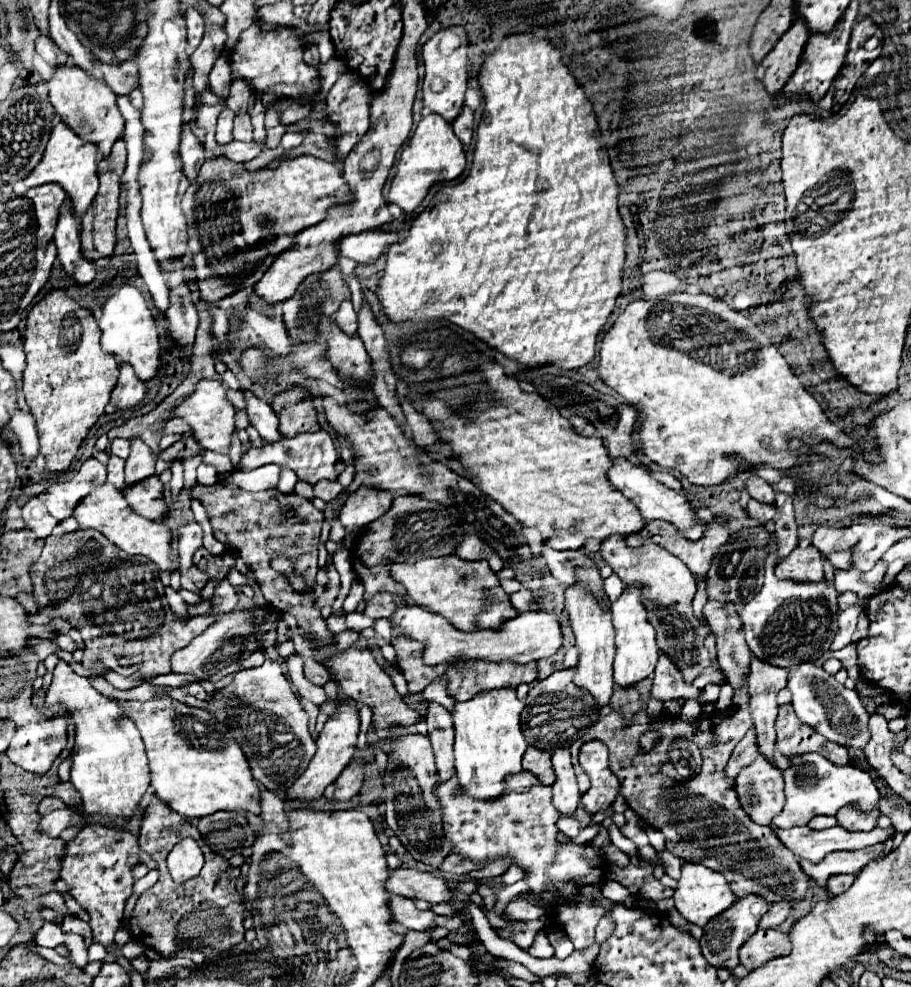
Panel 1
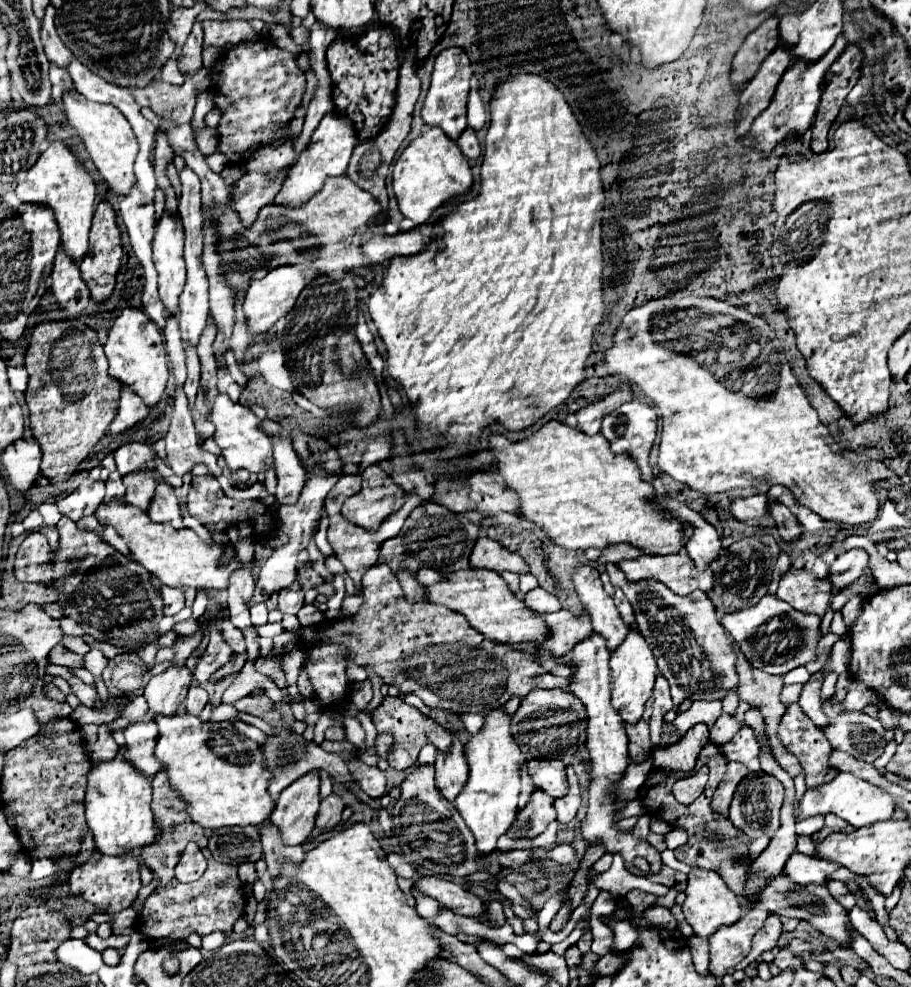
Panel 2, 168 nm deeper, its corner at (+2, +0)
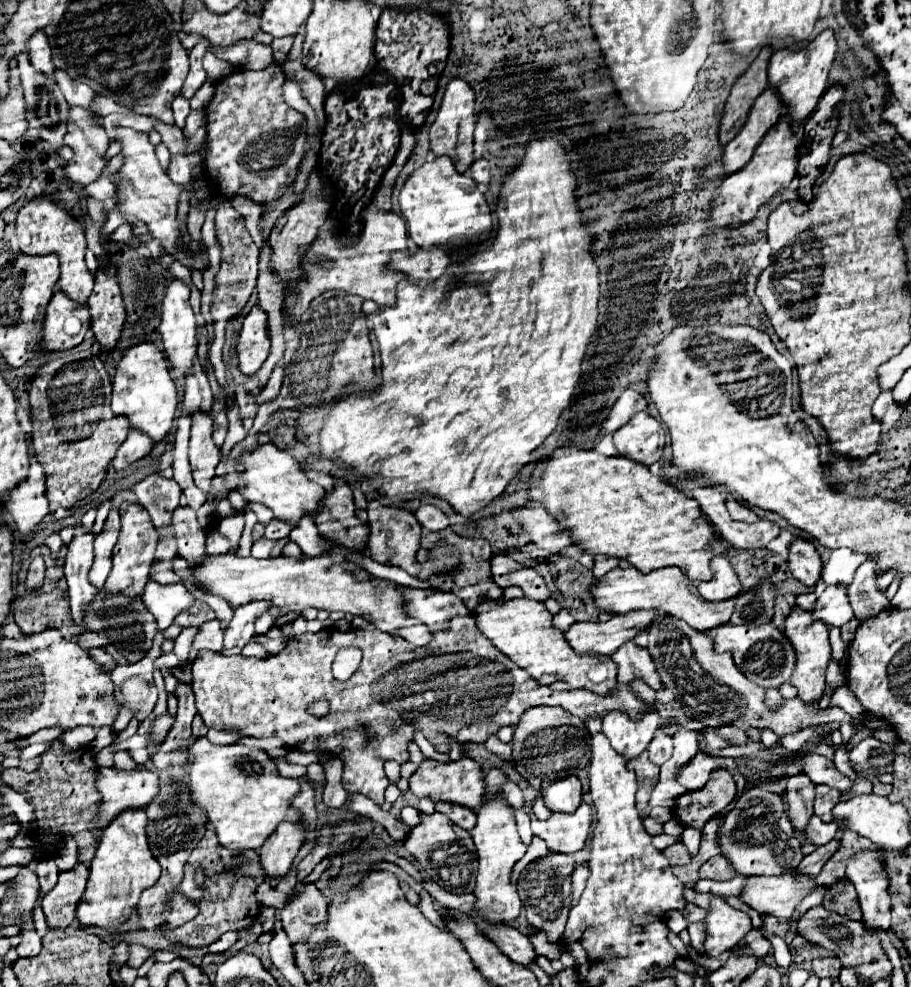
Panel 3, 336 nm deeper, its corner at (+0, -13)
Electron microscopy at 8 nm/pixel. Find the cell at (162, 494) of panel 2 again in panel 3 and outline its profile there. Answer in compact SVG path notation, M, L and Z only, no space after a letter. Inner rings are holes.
M177 507L173 511L171 531L175 535L179 555L183 559L187 559L189 563L199 563L199 559L203 559L203 555L207 553L205 551L205 533L201 531L201 527L195 519L195 511L191 507Z

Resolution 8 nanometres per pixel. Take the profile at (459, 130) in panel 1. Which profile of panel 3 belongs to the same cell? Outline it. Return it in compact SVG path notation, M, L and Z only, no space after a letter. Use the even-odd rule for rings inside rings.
M475 159L473 165L469 167L469 175L477 181L477 183L489 183L491 179L491 173L489 173L489 163L487 159Z

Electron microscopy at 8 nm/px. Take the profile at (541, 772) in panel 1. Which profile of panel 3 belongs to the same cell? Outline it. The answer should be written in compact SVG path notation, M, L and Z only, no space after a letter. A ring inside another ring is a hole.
M567 775L565 779L559 779L553 783L543 783L541 795L543 795L545 805L551 811L571 813L581 803L581 783L575 775Z

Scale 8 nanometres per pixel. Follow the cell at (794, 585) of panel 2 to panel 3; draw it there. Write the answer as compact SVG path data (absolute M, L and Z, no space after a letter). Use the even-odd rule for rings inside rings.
M791 607L791 613L785 617L785 635L791 639L799 661L795 665L795 675L791 675L791 685L797 687L799 699L803 701L815 701L823 695L825 689L825 667L831 657L829 647L829 627L813 617L813 611L803 611L801 607Z

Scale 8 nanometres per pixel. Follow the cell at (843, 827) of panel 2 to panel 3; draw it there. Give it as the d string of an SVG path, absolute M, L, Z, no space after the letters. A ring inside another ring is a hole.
M833 839L833 841L829 841L827 845L817 847L813 853L809 853L809 855L803 857L803 861L799 863L797 871L799 871L799 873L809 873L811 877L815 877L817 871L823 867L823 863L825 863L837 849L839 849L839 839Z

